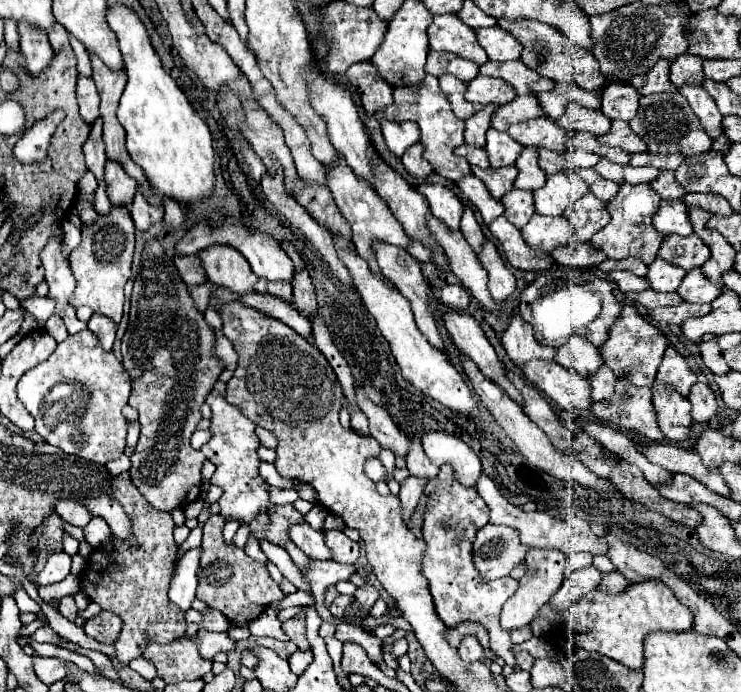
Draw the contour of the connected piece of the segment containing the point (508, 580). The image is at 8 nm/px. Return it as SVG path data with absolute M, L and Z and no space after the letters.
M441 466L439 476L429 480L425 486L427 506L423 514L422 538L427 542L427 554L423 556L423 576L429 580L429 590L435 602L435 610L439 618L447 626L455 626L459 622L471 620L479 622L489 630L491 650L495 656L503 658L505 664L515 666L515 658L511 654L511 640L509 632L501 628L499 614L501 606L507 598L513 596L519 582L511 576L485 582L471 558L471 546L475 540L475 532L489 522L489 508L485 500L477 494L475 488L467 488L457 482L451 466Z

